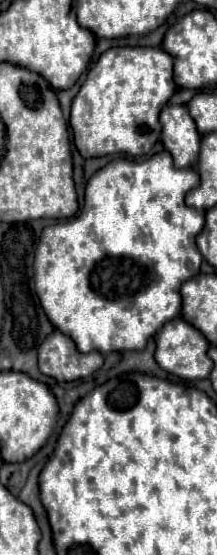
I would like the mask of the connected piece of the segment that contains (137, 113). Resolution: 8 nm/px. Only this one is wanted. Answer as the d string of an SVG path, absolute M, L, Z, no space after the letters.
M113 47L89 71L71 105L69 125L83 159L127 153L141 157L151 151L161 135L159 111L175 93L173 59L153 47Z

